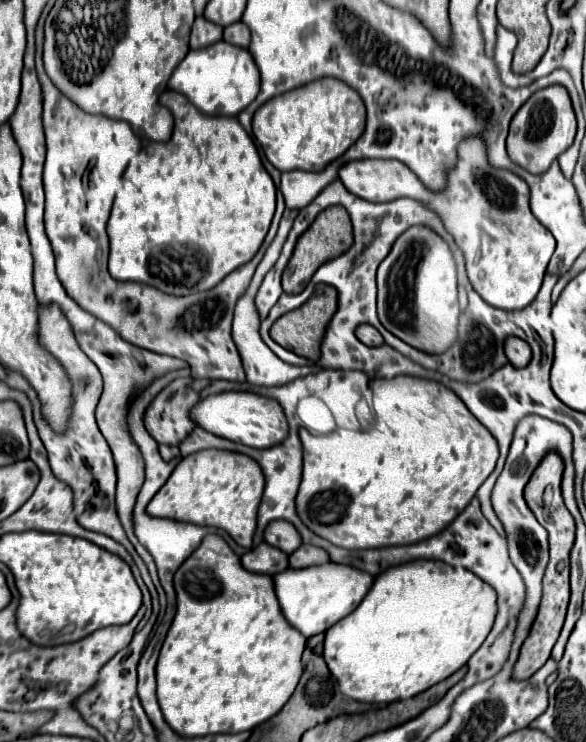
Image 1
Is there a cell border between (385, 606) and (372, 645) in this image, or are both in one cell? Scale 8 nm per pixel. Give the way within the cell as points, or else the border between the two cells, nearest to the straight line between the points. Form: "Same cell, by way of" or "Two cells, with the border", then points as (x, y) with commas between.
Same cell, by way of (373, 626)

